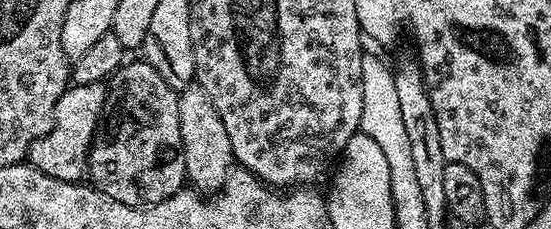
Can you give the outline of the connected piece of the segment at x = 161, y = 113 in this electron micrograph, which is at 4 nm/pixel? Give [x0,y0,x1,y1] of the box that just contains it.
[87,61,186,207]

